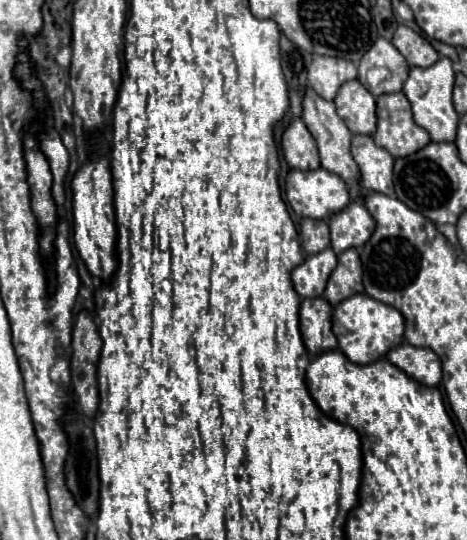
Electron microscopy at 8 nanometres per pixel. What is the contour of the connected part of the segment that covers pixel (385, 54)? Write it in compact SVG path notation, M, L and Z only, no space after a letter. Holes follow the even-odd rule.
M379 38L379 40L377 40L377 42L375 42L367 52L365 52L365 56L363 56L361 62L359 62L359 82L361 82L363 86L367 86L369 92L371 92L373 96L381 96L381 94L389 94L389 92L401 92L407 74L409 74L409 66L407 66L405 58L403 58L401 52L399 52L399 50L397 50L389 40L385 40L385 38ZM375 66L383 66L383 68L387 68L387 70L391 72L391 78L385 80L385 82L381 82L377 88L371 88L371 86L367 86L365 74L367 74L369 68L375 68Z

